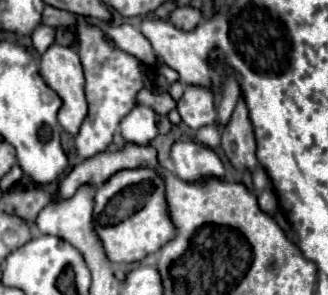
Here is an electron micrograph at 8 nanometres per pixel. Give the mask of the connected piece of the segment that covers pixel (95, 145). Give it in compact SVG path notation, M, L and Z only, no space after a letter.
M88 16L76 18L76 28L72 32L76 36L76 50L84 66L88 100L88 116L80 126L80 132L76 134L76 152L80 158L90 158L98 152L104 152L112 144L112 136L118 130L120 120L136 106L136 94L146 88L146 80L148 88L154 90L156 86L152 78L152 68L146 68L136 56L118 48L114 40L108 38L96 24L90 24L92 20Z

